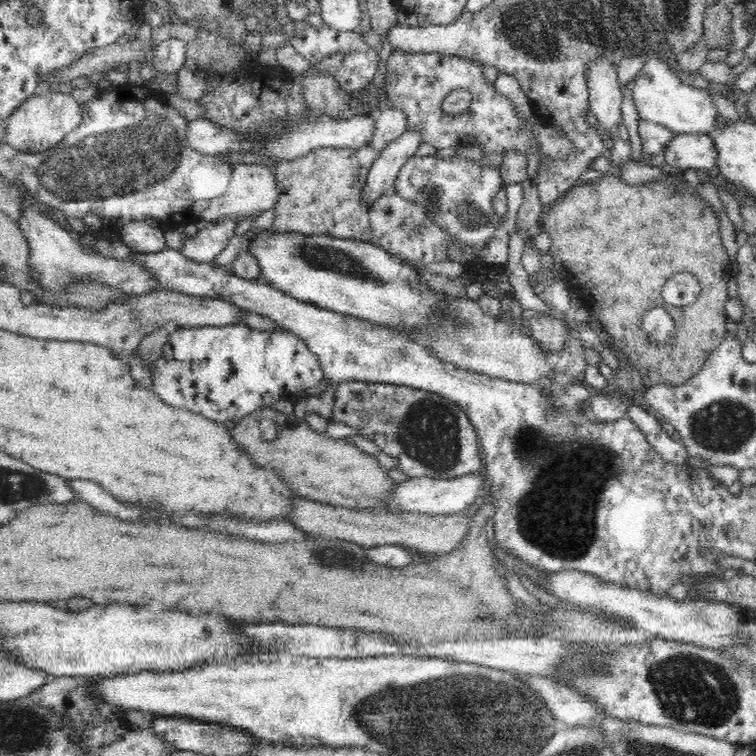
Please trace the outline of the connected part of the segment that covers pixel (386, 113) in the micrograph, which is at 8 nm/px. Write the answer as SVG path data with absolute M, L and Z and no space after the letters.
M387 106L374 114L376 116L375 134L369 145L378 152L378 155L390 142L396 141L404 132L406 128L406 113L396 107Z

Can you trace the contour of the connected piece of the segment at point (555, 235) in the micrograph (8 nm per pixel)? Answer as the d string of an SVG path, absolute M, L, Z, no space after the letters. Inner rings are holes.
M611 173L606 174L604 177L600 178L597 182L589 182L584 185L578 185L572 187L566 194L558 199L554 204L551 205L551 209L547 216L541 223L541 228L547 232L551 238L551 245L549 247L548 253L552 257L557 257L562 261L562 265L565 269L565 275L570 277L572 285L577 290L582 306L597 318L603 330L610 334L610 342L613 343L616 349L620 352L624 352L626 356L629 357L629 362L631 366L635 366L641 374L643 386L650 387L654 384L669 384L670 386L678 386L688 382L692 376L696 376L700 372L700 368L704 366L707 358L712 354L712 351L724 340L729 333L726 331L726 324L728 324L729 318L726 315L725 302L728 302L728 290L727 282L733 274L731 269L730 260L728 259L728 254L726 253L726 248L722 245L722 238L720 237L720 223L719 218L717 218L714 210L709 206L708 202L702 200L698 195L691 196L691 194L683 194L682 191L676 189L676 185L671 182L671 180L666 180L666 182L660 182L654 180L654 182L638 184L638 185L628 185L624 183L620 177L615 176ZM678 272L690 272L694 274L699 279L700 287L700 301L695 306L685 307L673 307L671 308L668 303L664 303L661 296L661 289L665 286L665 283ZM655 306L664 306L666 310L669 311L672 318L674 318L674 323L676 323L676 334L674 340L666 346L658 346L655 344L653 338L649 336L642 330L642 317L647 310L654 308Z

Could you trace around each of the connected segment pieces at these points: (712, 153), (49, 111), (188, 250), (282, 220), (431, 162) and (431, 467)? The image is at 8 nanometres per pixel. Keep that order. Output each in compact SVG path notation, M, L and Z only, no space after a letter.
M675 134L664 152L666 163L677 171L686 169L718 170L718 150L712 138L704 134Z
M72 93L34 94L13 110L8 122L4 124L6 142L22 153L40 153L64 141L65 136L75 130L82 119L81 105L76 103Z
M234 217L208 223L197 232L196 236L184 234L182 248L179 251L193 262L213 263L214 258L226 248L234 236L236 228L238 228L238 221Z
M318 148L292 162L280 162L274 167L280 196L274 204L276 217L267 232L298 232L330 235L334 238L370 241L369 208L361 202L361 165L356 149Z
M436 154L412 156L401 168L393 192L420 205L429 222L439 224L452 238L463 244L484 246L497 233L492 221L497 218L492 200L505 183L499 168L483 166L481 161L438 158Z
M345 381L336 384L330 422L342 422L361 431L381 452L394 457L396 468L410 478L458 478L474 474L482 466L479 436L468 414L440 394L380 382Z

